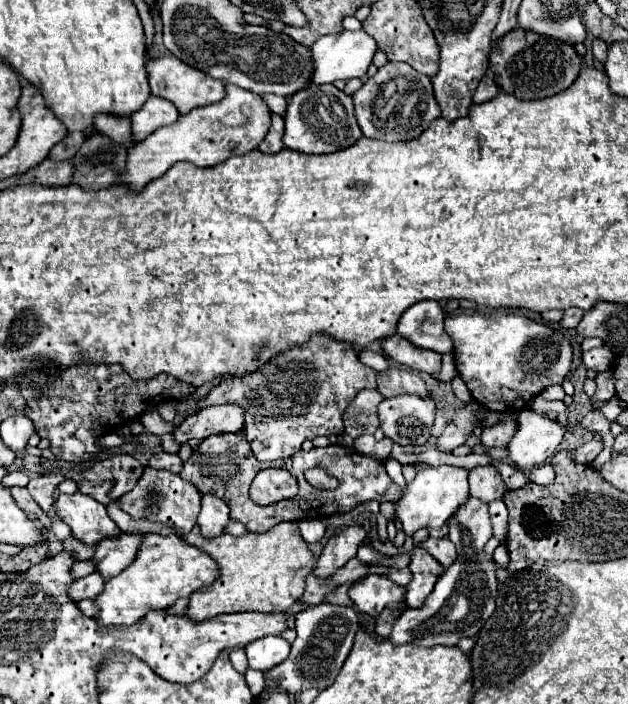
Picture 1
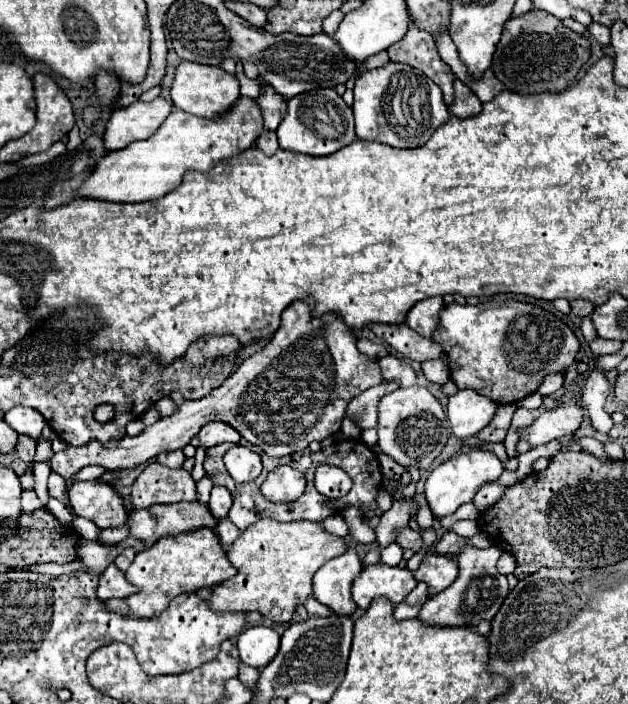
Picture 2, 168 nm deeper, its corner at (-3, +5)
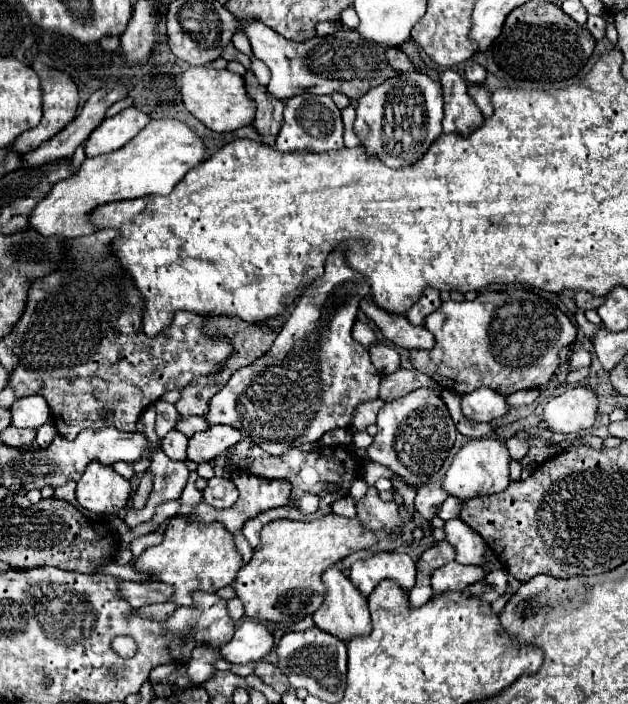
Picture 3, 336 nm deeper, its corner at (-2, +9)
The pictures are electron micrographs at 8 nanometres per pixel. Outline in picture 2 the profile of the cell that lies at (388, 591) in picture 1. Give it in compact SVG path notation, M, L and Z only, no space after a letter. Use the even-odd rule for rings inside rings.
M370 565L352 583L352 599L360 609L368 609L376 597L386 597L396 607L416 587L416 579L408 569Z

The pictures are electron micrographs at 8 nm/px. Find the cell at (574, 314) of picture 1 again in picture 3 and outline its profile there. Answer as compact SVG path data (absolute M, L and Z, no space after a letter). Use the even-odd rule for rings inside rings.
M577 291L573 299L575 299L575 305L581 309L599 309L599 305L603 305L603 299L591 295L589 291Z

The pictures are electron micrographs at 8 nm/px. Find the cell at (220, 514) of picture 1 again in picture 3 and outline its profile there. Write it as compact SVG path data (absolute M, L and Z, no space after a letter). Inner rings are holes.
M213 477L203 489L203 501L215 509L229 509L235 505L239 493L229 477Z

